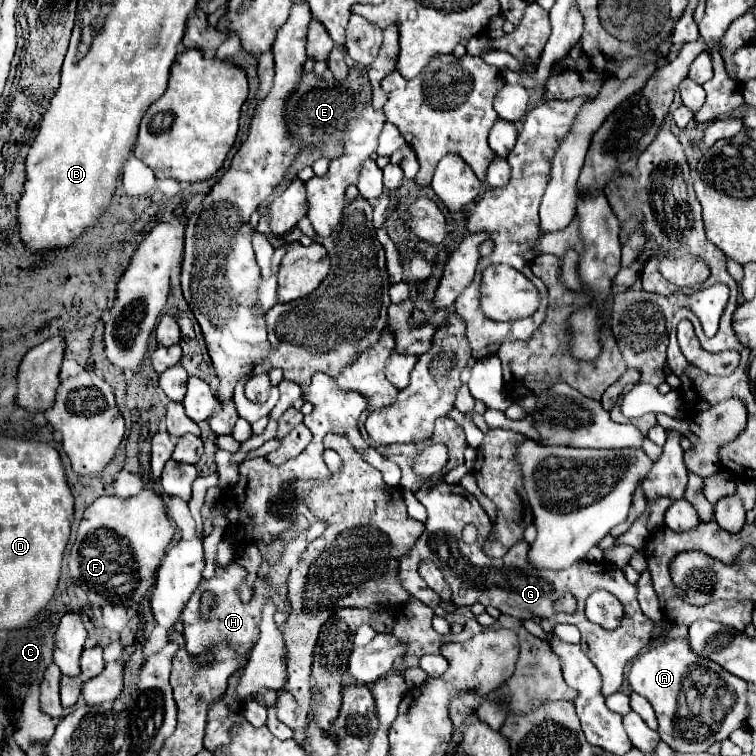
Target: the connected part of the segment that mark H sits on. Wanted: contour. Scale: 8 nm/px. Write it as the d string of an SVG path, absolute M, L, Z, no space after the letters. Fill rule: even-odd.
M236 561L228 563L226 567L216 567L216 573L210 577L210 579L202 579L198 589L192 593L190 601L186 603L184 611L182 611L182 625L184 625L184 641L186 641L186 651L190 655L200 655L204 651L210 651L216 643L228 643L232 647L236 647L236 651L250 651L256 641L258 641L258 625L260 625L260 619L262 619L262 611L264 611L264 605L266 603L274 603L278 611L284 611L284 603L276 601L274 599L274 587L270 585L270 581L264 577L264 575L258 575L256 581L254 581L254 595L250 599L250 603L244 603L238 595L238 589L240 585L244 583L248 571L244 567L240 567ZM204 591L212 591L216 595L216 609L210 611L212 617L208 619L202 619L198 609L200 609L200 597Z

